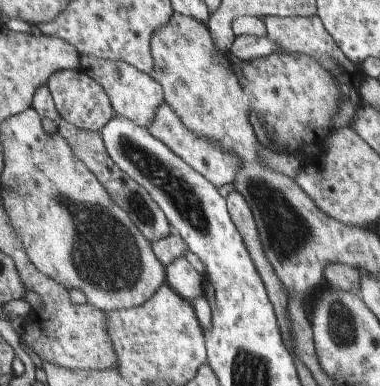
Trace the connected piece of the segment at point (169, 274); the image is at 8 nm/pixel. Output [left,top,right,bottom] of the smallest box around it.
[164,258,203,304]

